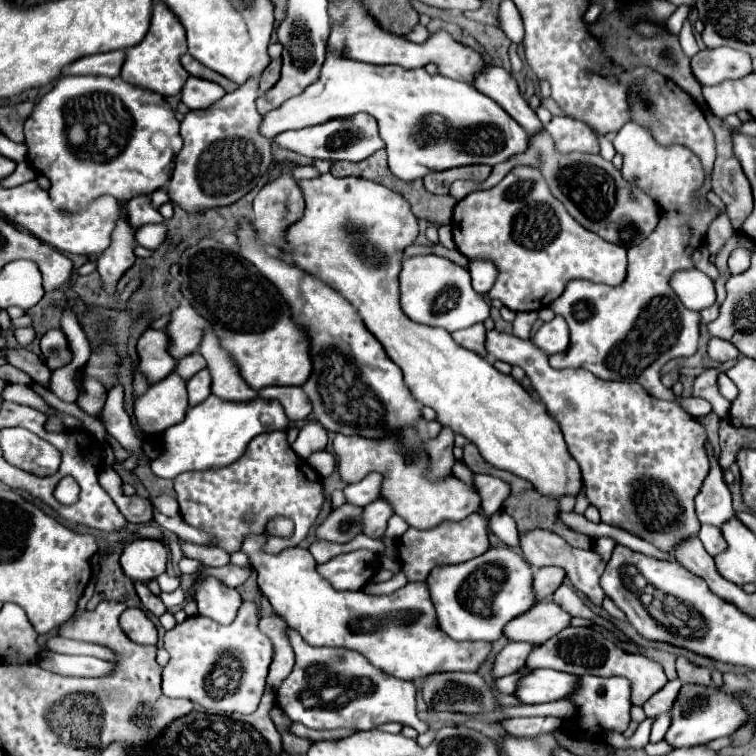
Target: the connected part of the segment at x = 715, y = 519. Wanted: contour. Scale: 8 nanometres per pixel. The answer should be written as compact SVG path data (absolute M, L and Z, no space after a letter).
M706 441L705 449L710 461L709 475L705 477L699 495L695 497L695 507L697 507L697 517L701 523L717 525L721 527L723 523L733 519L733 509L731 509L731 493L729 487L723 481L721 467L717 465L713 448Z

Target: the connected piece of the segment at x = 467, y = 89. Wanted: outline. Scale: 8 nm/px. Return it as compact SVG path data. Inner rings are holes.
M327 53L321 75L301 95L263 115L259 133L267 139L289 131L319 125L331 119L369 113L379 123L379 135L387 145L389 169L403 181L425 177L429 171L445 171L463 165L497 165L525 153L529 135L493 99L473 85L443 75L427 75L425 69L403 69L397 65L365 65ZM427 121L427 139L423 127Z

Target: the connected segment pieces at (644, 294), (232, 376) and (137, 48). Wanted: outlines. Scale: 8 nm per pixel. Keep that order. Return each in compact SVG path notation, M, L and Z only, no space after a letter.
M625 123L615 139L613 139L615 151L623 157L623 177L629 183L635 183L645 195L649 195L655 203L661 207L661 221L653 235L645 239L643 243L627 249L627 279L619 287L609 287L609 285L595 285L589 281L569 281L565 287L563 295L555 299L549 307L555 311L555 315L561 315L571 331L571 343L563 353L551 355L549 363L555 369L565 369L565 367L581 367L597 375L599 379L605 381L625 381L625 383L639 383L645 387L647 393L651 393L657 399L673 399L687 411L687 399L685 397L675 397L671 389L663 387L661 383L661 367L675 357L689 357L697 351L699 343L699 323L701 315L697 311L689 311L687 307L681 305L677 295L673 295L669 287L669 277L677 269L689 269L693 267L691 263L691 253L705 241L705 227L715 219L715 207L709 207L705 211L699 211L693 203L697 187L701 187L705 181L705 174L699 158L686 147L661 147L653 141L649 131L639 127L637 123Z
M205 331L199 345L199 353L207 361L207 369L213 379L211 383L213 395L217 395L223 401L235 401L235 403L243 401L249 403L257 397L257 393L241 379L241 375L237 375L237 367L229 363L229 355L225 355L225 351L221 349L213 331Z
M163 3L153 7L151 25L149 25L149 31L143 37L143 41L129 47L125 53L127 53L127 59L125 59L127 63L121 69L121 79L135 87L143 87L143 89L155 91L163 97L169 97L169 95L177 95L189 77L189 73L179 63L179 57L183 53L187 53L185 29L179 23L179 19Z

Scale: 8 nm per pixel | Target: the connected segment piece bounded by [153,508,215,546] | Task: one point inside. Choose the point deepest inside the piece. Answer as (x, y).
(176, 525)

